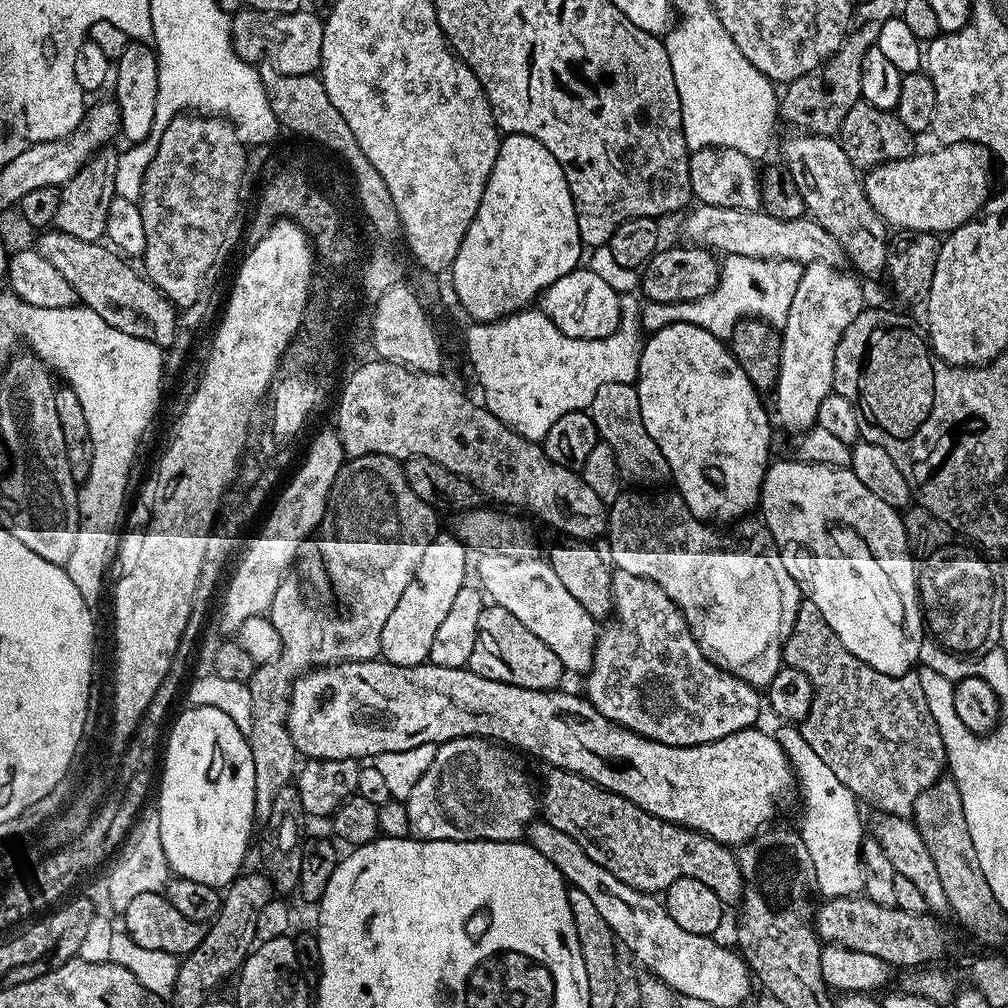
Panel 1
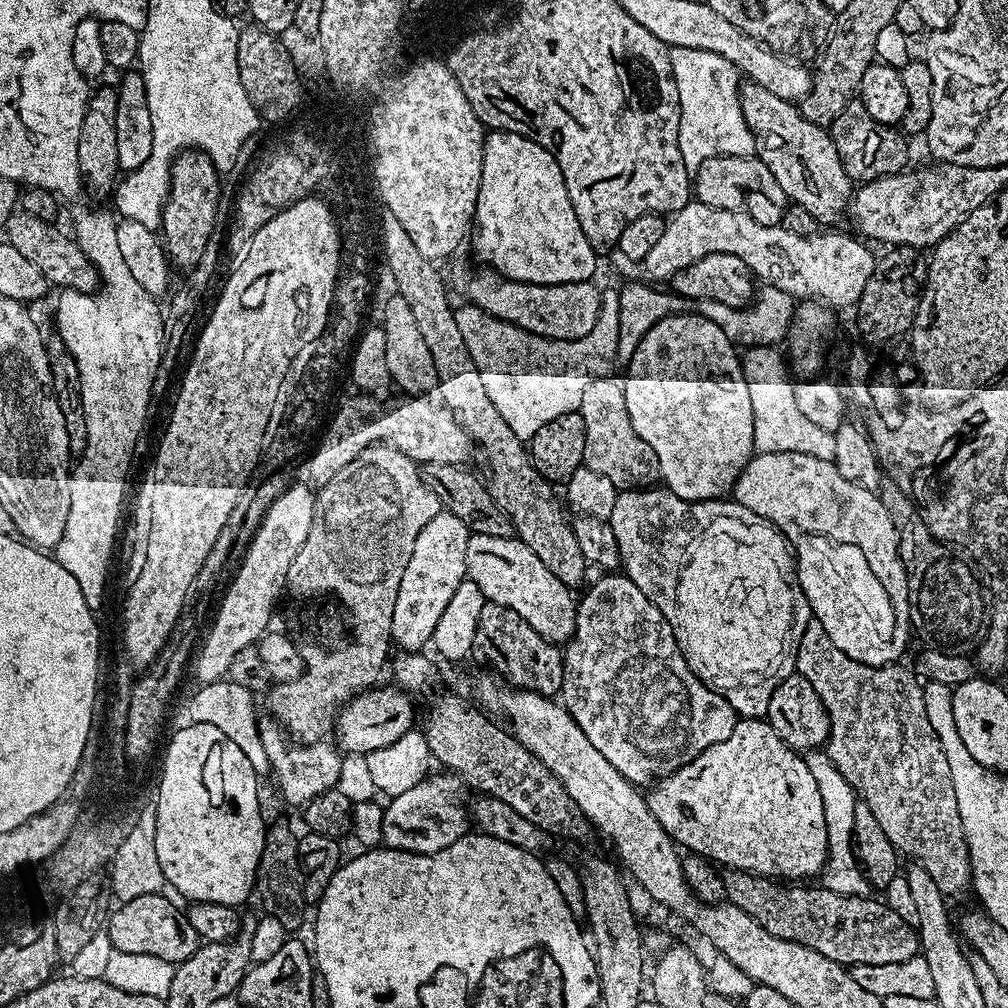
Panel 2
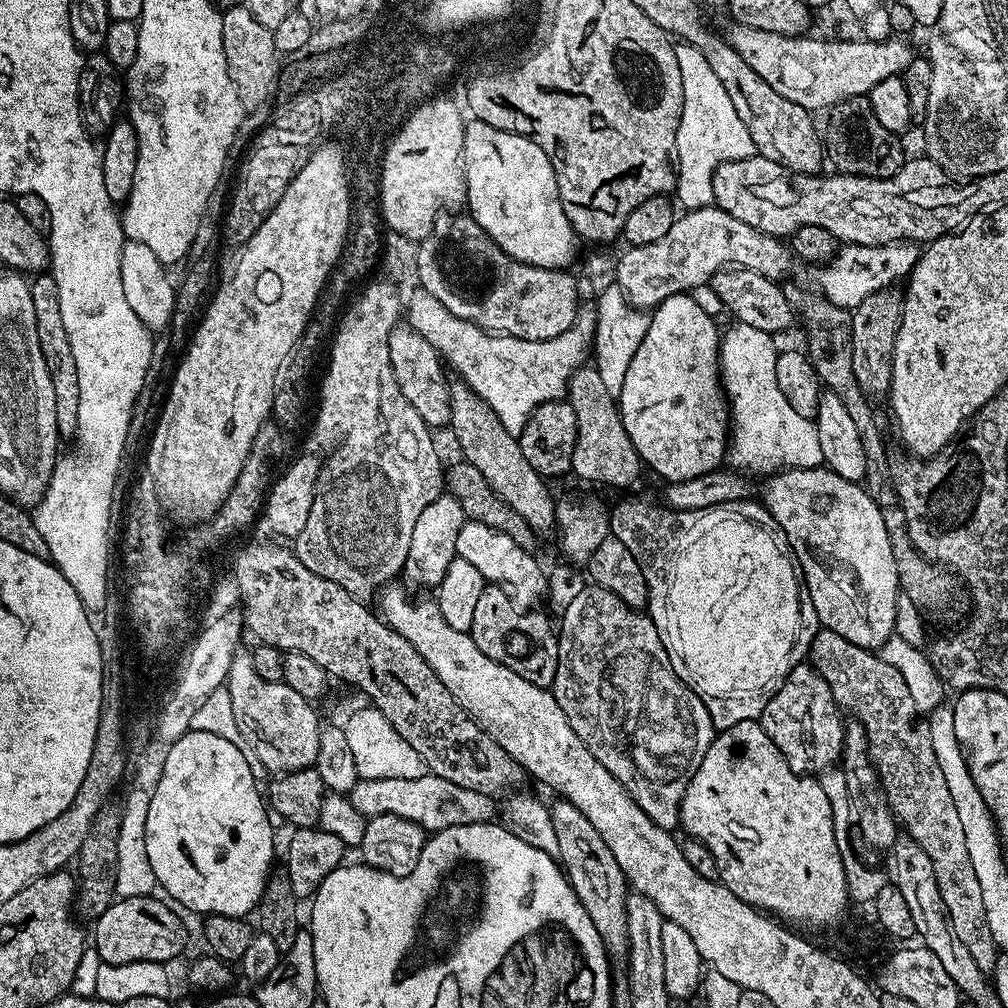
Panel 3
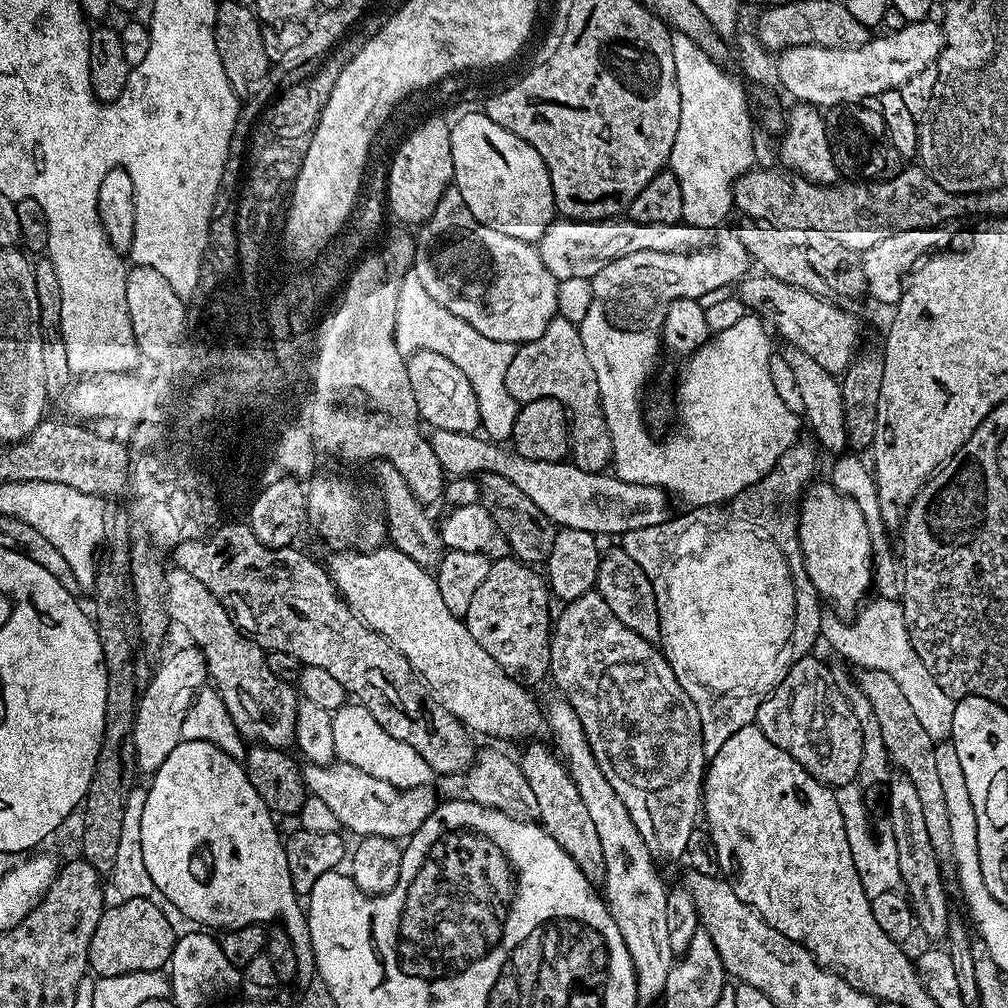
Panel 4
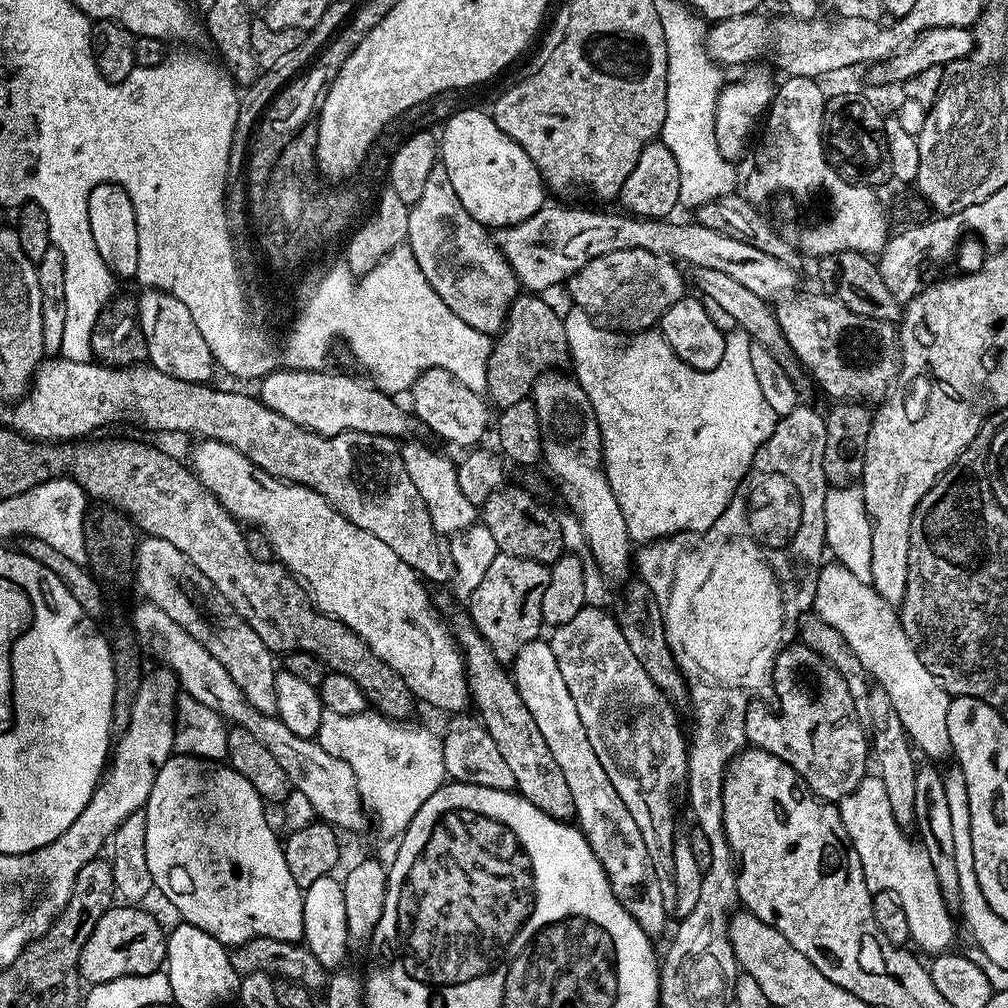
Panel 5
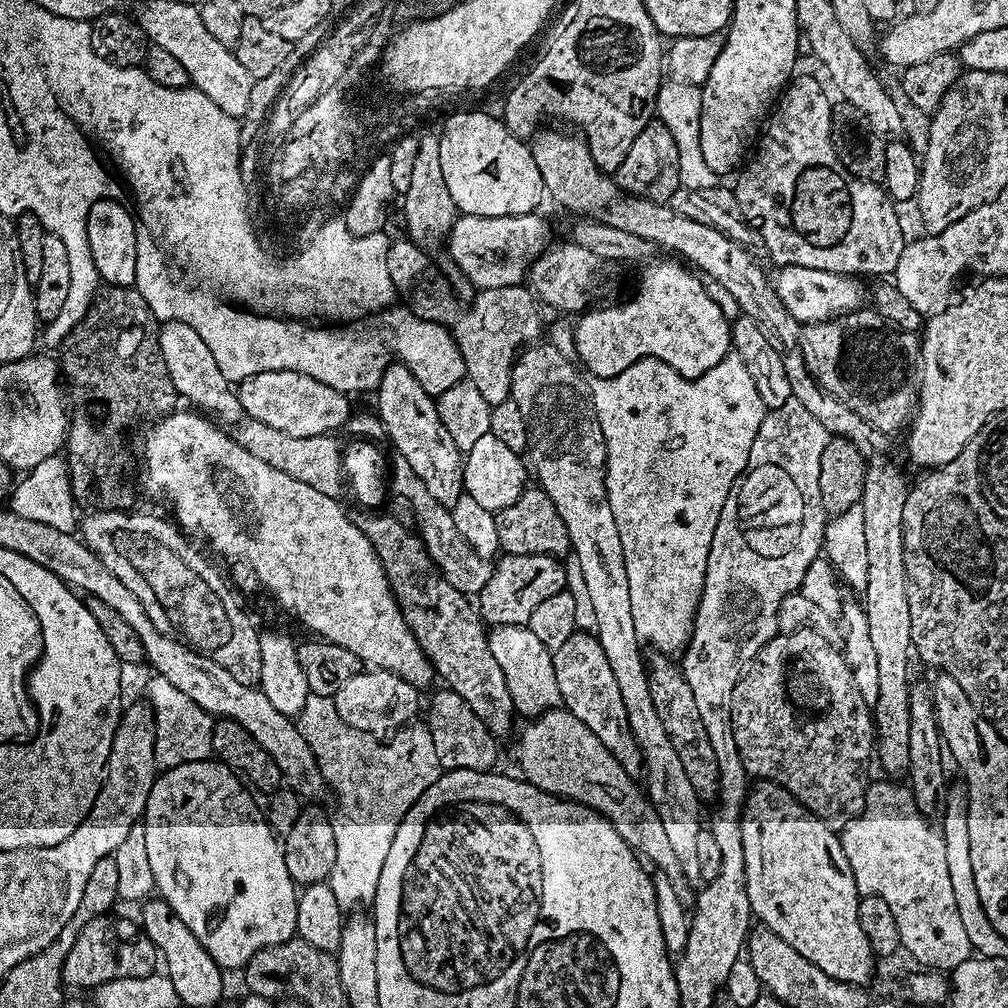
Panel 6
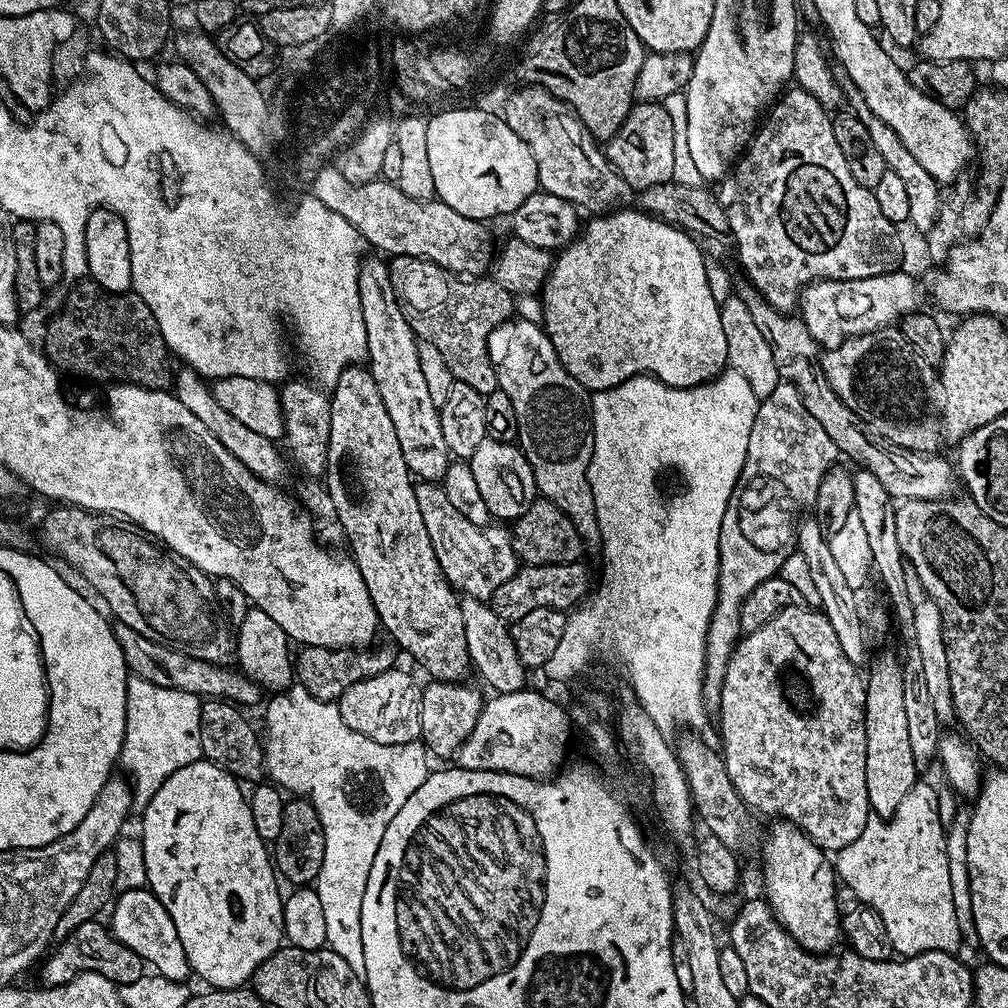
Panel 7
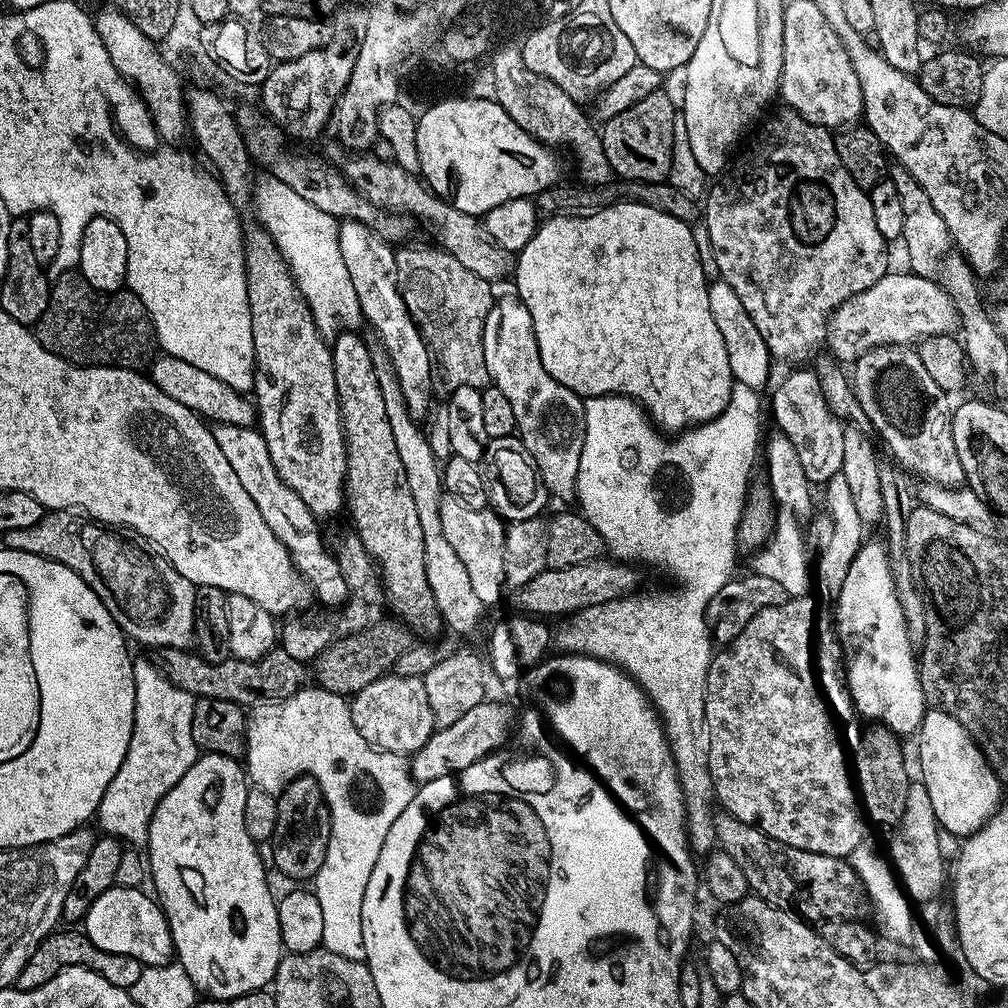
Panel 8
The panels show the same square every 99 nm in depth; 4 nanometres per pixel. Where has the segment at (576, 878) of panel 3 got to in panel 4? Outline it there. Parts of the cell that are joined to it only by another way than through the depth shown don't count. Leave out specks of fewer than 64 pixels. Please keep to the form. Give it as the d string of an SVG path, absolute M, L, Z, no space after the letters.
M532 742L527 745L529 748L521 756L518 756L518 763L522 774L526 774L526 782L530 782L531 788L534 789L538 801L539 823L548 831L550 838L554 838L558 842L558 846L562 846L562 850L566 850L566 854L570 854L570 858L574 858L574 862L582 870L582 874L586 874L589 882L597 886L603 885L602 842L598 839L594 818L590 818L590 814L586 810L586 802L582 802L582 794L578 794L578 786L574 786L574 778L570 778L565 761L551 747L548 749L546 745L536 743L540 742Z

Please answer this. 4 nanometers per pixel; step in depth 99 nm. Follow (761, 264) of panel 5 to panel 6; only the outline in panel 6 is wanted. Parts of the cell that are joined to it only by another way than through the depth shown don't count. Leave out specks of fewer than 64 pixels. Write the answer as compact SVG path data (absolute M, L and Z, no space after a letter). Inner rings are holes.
M539 213L522 215L457 215L452 230L446 237L448 252L460 272L470 280L475 289L501 289L523 283L533 261L547 249L552 230ZM788 264L781 265L776 272L772 278L775 293L799 324L816 323L839 317L846 312L859 311L868 300L867 285L859 277Z

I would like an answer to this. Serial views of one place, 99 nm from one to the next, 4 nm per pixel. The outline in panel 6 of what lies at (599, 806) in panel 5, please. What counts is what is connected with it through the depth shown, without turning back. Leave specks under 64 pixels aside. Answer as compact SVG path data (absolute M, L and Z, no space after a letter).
M504 624L488 632L490 654L494 654L499 669L506 676L506 690L510 690L513 709L525 718L535 718L548 709L555 709L562 697L558 678L554 678L552 652L538 642L538 638L523 624Z

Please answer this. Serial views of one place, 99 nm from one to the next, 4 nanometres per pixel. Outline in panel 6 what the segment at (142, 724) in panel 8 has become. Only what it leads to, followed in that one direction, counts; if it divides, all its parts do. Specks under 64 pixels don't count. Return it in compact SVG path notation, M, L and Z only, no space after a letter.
M153 675L148 684L146 703L152 709L152 720L156 724L156 741L154 742L154 758L157 769L177 768L186 762L207 760L212 756L213 717L208 715L198 702L186 698L182 690L170 686L166 678Z

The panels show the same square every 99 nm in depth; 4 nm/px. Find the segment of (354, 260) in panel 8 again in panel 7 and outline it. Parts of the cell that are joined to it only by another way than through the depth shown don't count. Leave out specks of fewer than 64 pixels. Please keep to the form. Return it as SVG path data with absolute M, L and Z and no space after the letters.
M365 259L361 263L360 305L368 339L366 367L374 382L378 382L378 394L382 394L382 402L386 402L386 414L390 414L390 422L394 422L394 434L398 434L402 458L406 458L406 466L413 477L424 482L443 481L450 453L446 438L442 436L440 409L434 398L430 398L426 374L422 374L418 337L400 309L385 261Z

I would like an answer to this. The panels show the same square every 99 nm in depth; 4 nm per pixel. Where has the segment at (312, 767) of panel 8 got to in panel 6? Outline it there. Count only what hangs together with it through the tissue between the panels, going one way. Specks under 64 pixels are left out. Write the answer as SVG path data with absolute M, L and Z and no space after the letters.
M309 695L306 706L302 706L298 717L300 733L318 762L323 783L327 787L329 784L336 795L336 813L330 816L336 857L326 883L341 910L355 909L362 900L368 902L375 896L386 854L390 854L390 842L402 818L442 775L438 754L434 754L434 738L430 738L427 726L416 723L393 731L388 738L392 740L381 742L369 733L346 726L338 718L330 696Z

